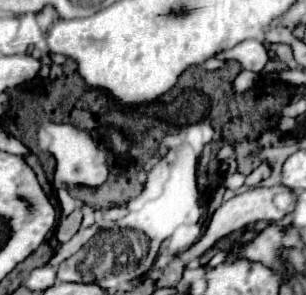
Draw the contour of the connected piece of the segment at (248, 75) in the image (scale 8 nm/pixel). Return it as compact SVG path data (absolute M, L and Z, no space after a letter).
M240 70L240 74L238 74L238 76L234 78L234 82L232 82L232 88L234 88L236 94L244 94L244 92L248 92L248 90L256 84L258 78L260 78L260 76L258 76L256 72Z

